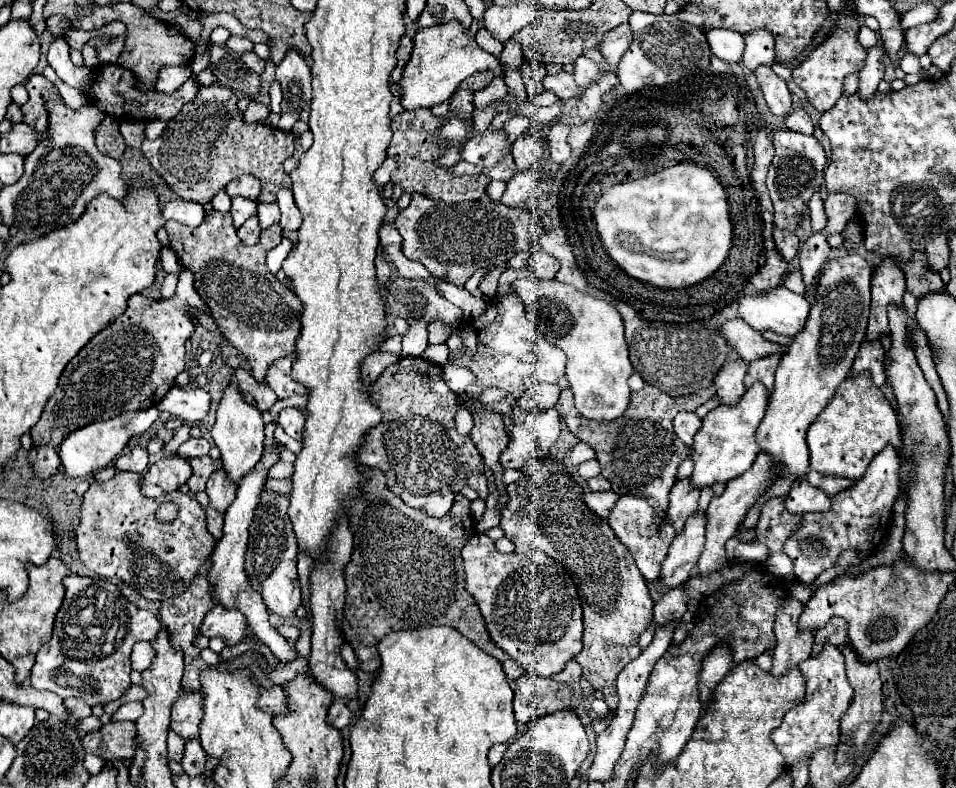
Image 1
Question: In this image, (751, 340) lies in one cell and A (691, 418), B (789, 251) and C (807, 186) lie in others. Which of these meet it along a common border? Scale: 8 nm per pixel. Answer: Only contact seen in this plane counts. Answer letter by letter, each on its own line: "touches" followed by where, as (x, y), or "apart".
A: apart
B: apart
C: apart

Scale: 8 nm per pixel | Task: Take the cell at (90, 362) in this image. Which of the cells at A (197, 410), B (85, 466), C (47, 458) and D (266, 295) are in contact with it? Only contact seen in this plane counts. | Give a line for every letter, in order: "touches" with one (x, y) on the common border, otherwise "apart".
A: touches (164, 395)
B: touches (104, 420)
C: touches (47, 445)
D: touches (196, 288)

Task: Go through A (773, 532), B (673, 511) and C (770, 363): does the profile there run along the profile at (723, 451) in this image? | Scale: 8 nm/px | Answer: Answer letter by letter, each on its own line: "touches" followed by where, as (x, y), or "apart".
A: apart
B: touches (692, 486)
C: touches (760, 383)

